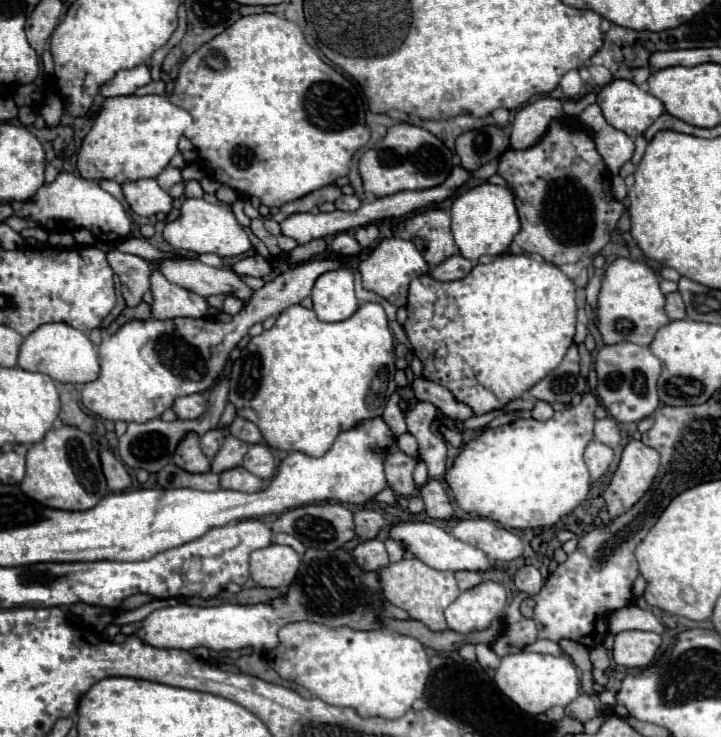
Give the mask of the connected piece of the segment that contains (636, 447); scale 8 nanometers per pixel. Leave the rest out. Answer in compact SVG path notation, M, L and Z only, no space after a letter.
M629 441L619 467L605 489L605 505L611 517L627 513L651 487L659 471L659 453L641 441Z

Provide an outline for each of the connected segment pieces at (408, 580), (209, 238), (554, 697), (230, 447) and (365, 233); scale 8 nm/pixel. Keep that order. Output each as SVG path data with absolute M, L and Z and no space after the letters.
M415 557L413 559L401 559L397 563L389 563L387 567L383 567L379 571L379 583L381 583L381 593L389 603L401 607L403 611L409 613L411 619L421 621L427 629L431 629L435 633L447 629L443 611L461 593L451 571L437 571Z
M185 199L181 205L179 219L167 223L163 237L177 251L189 251L195 255L215 253L219 257L233 257L233 255L243 255L251 249L249 235L237 223L233 211L223 205L207 203L205 199Z
M529 651L507 655L495 671L495 683L503 695L507 695L521 711L531 715L545 713L555 705L565 707L579 695L579 673L567 655L553 657Z
M227 435L219 453L211 461L211 473L223 473L233 467L239 467L247 451L249 451L247 443L235 439L233 435Z
M365 225L365 227L359 227L355 231L355 239L359 241L359 245L363 249L369 249L377 241L377 235L379 235L379 231L377 231L375 225Z

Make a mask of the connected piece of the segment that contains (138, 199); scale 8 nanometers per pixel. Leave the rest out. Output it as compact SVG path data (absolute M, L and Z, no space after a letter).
M139 179L123 185L123 193L131 209L141 217L169 213L173 207L171 195L159 187L155 179Z

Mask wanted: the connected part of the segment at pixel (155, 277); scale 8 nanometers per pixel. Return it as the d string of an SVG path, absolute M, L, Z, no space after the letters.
M151 261L151 293L153 305L151 313L155 319L175 319L175 317L205 317L207 315L207 301L205 297L179 287L165 279L159 271L159 261Z

